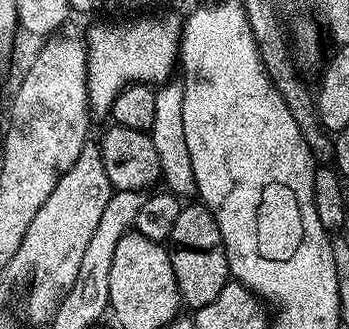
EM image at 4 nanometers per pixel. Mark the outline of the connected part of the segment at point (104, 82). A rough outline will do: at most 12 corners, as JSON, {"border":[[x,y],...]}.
{"border":[[176,19],[88,31],[88,105],[107,112],[131,83],[178,63]]}

